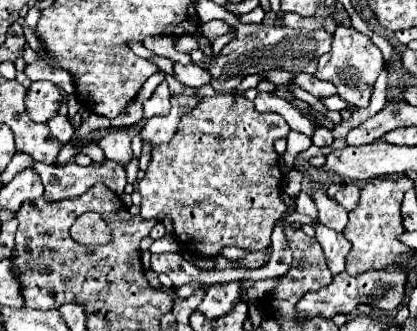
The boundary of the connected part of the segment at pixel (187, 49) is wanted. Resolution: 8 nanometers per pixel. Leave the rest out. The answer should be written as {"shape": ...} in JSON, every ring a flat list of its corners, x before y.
{"shape":[[181,35,181,37,175,37,175,51,179,53,191,53,199,49,199,39,193,37,193,35]]}

